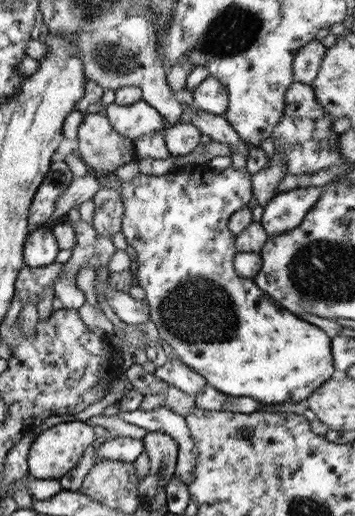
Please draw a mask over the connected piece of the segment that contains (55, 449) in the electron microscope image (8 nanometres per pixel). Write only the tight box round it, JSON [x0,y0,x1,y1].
[27,421,95,480]

